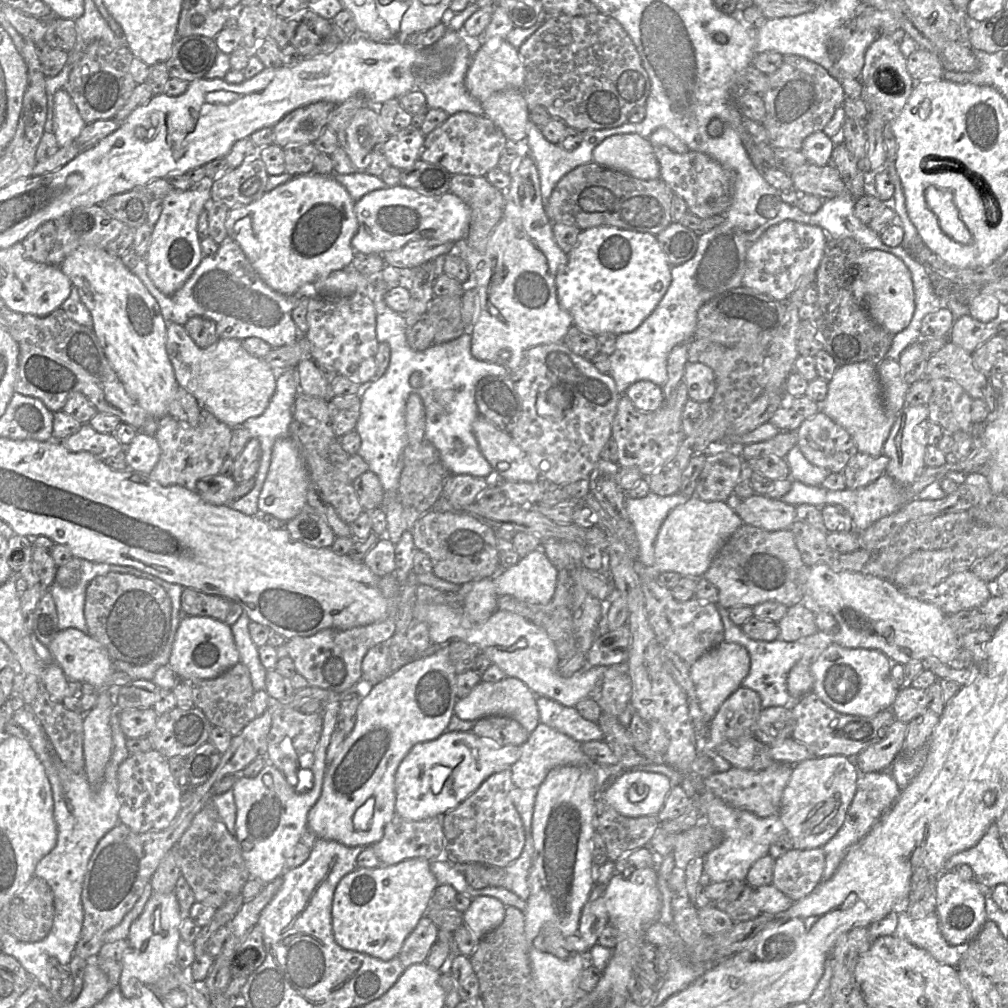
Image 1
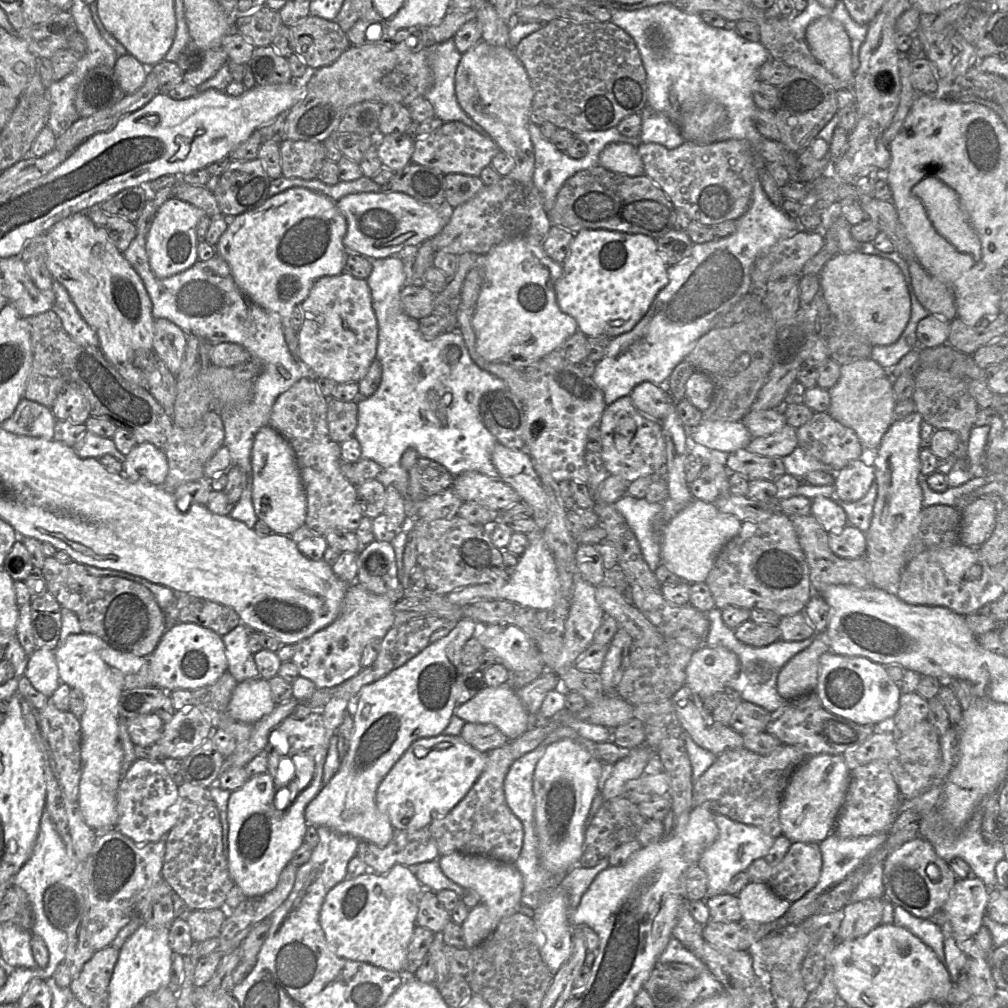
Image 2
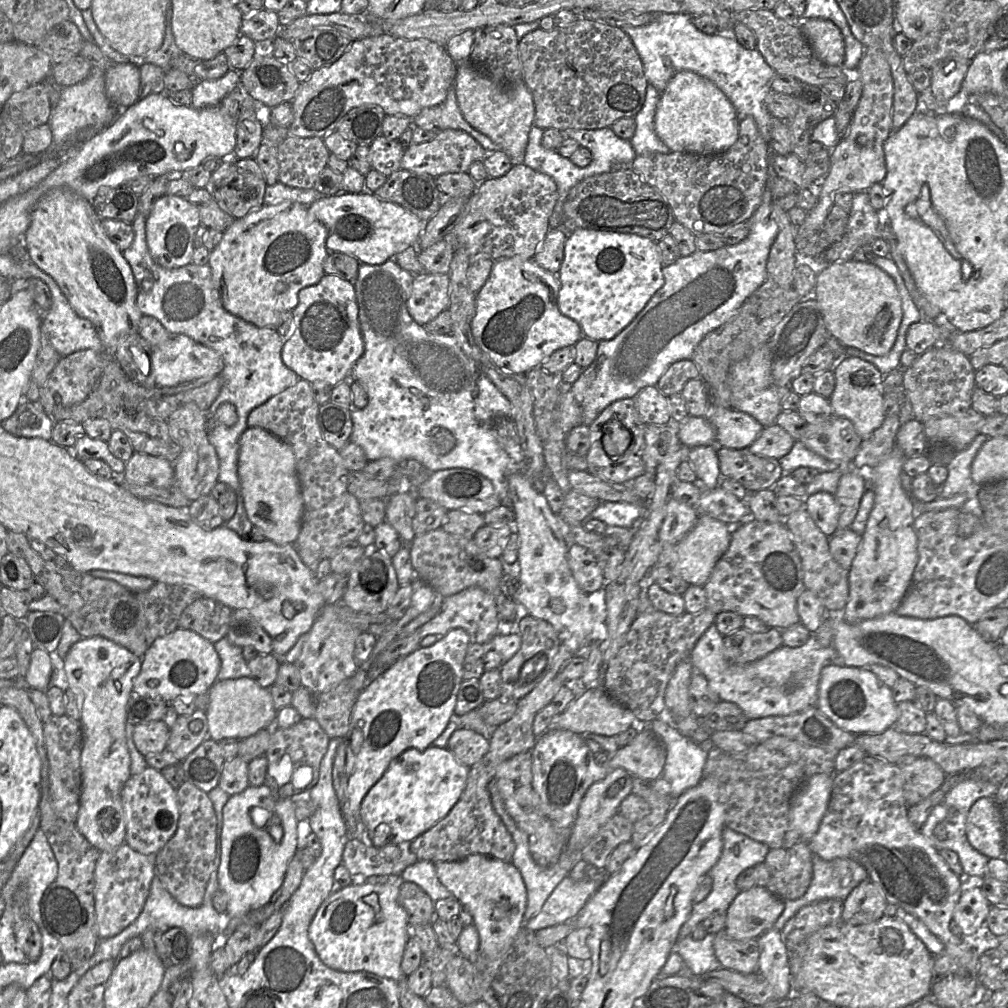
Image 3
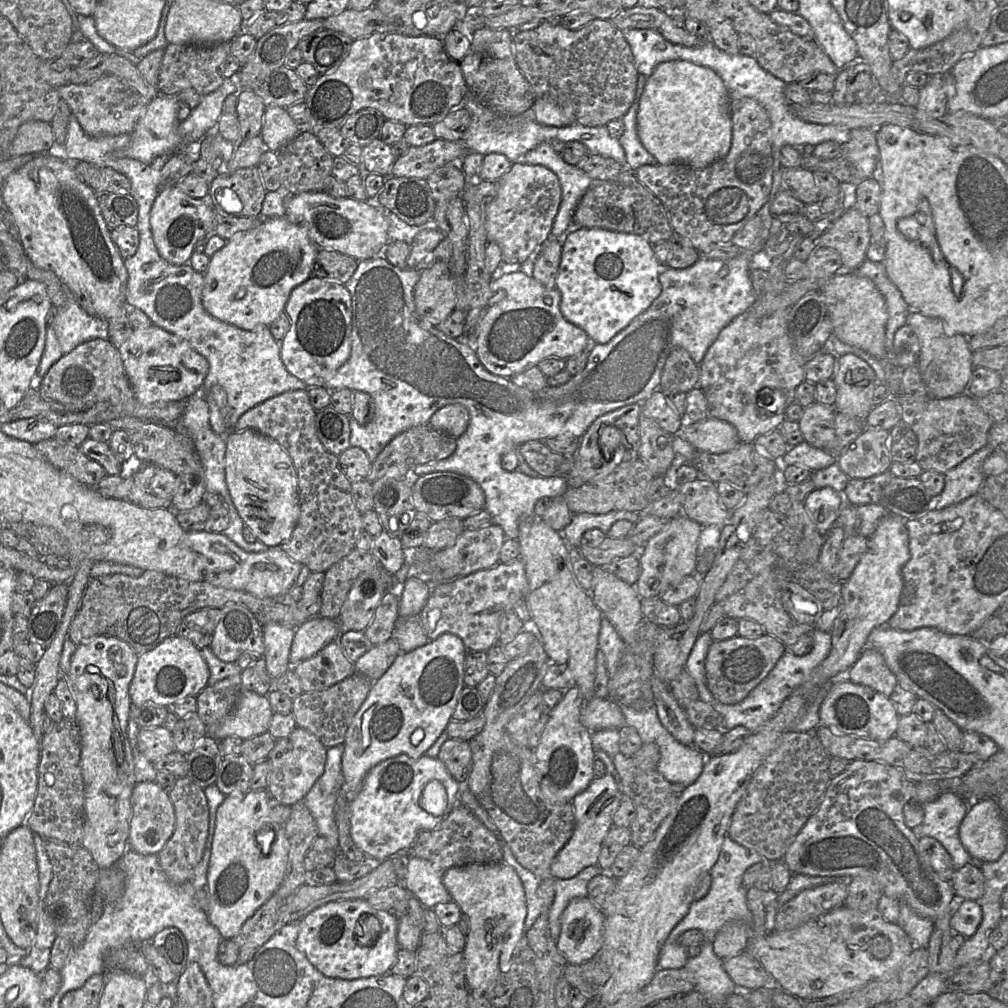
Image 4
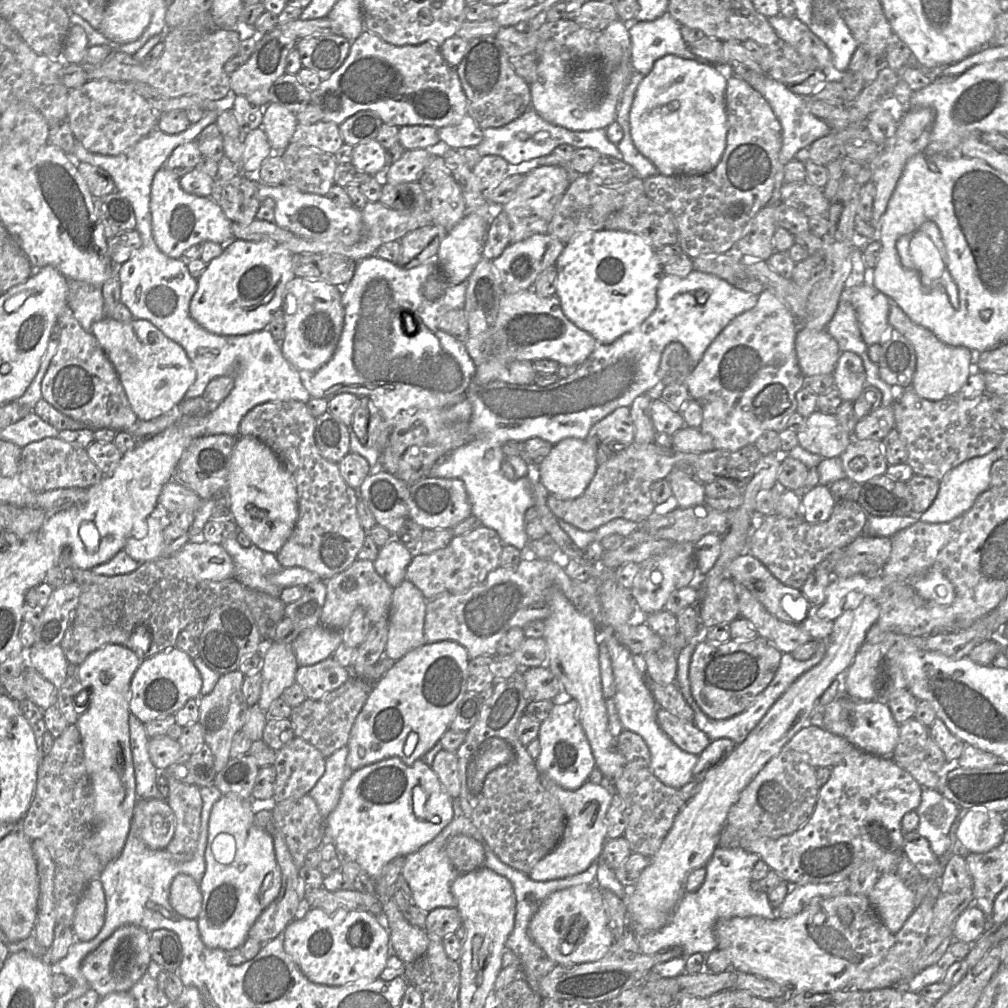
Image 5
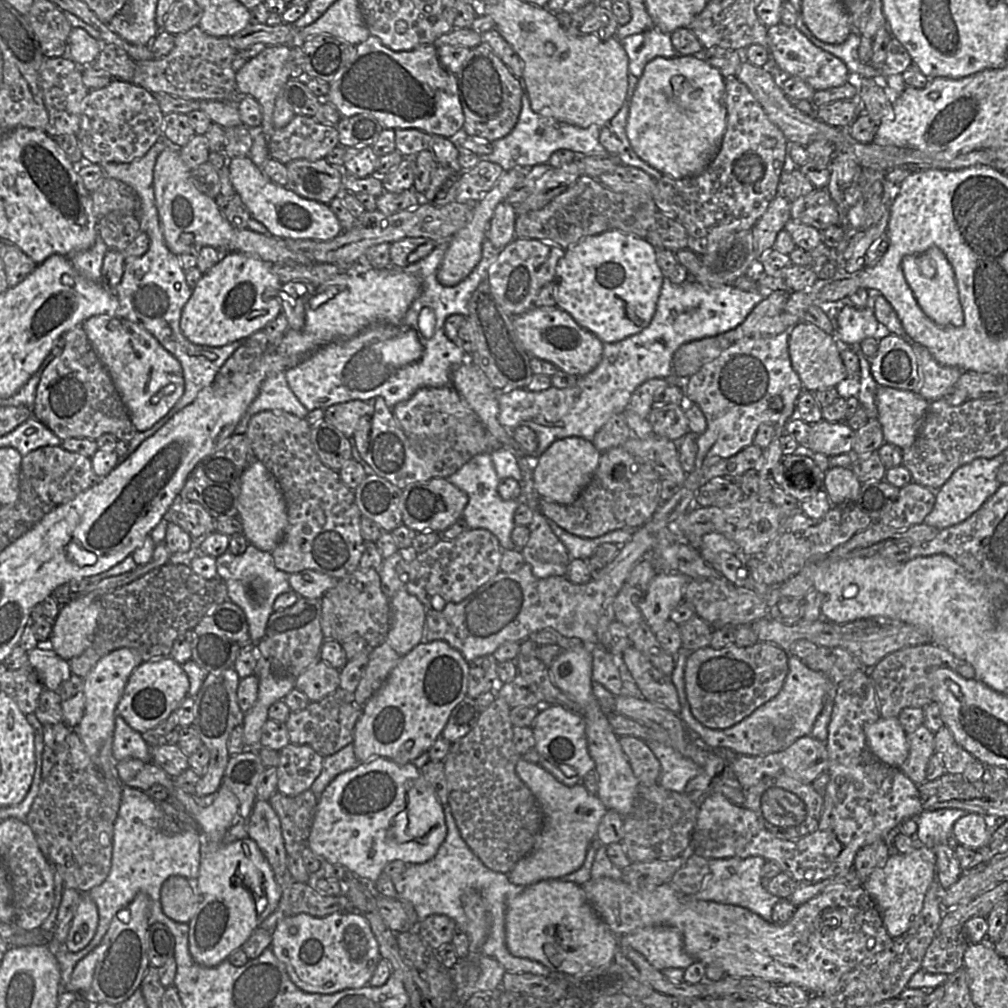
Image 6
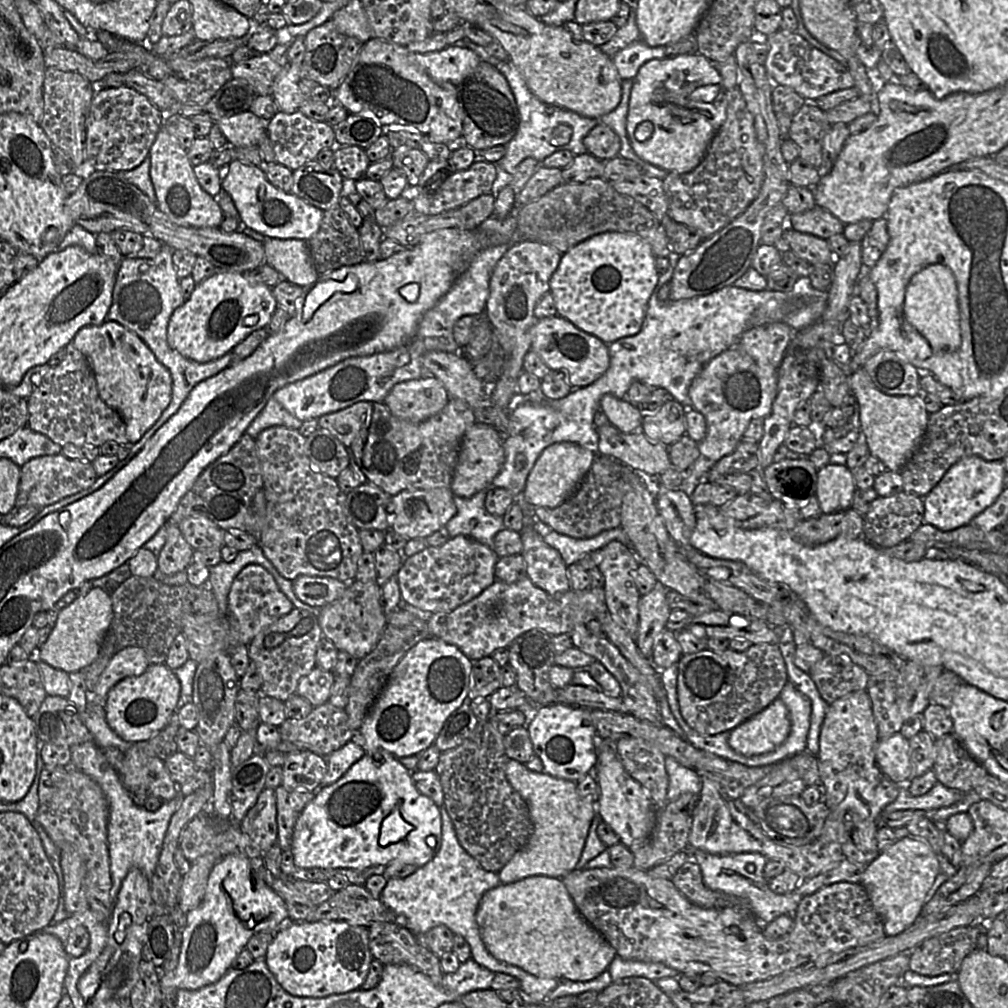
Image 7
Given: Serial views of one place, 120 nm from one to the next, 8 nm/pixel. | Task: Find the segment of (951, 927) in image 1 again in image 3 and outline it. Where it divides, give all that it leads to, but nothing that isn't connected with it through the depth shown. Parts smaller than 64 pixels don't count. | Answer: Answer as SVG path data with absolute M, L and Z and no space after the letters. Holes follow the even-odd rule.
M974 885L962 890L960 899L953 912L953 921L961 928L965 936L975 934L985 925L990 904L981 887Z

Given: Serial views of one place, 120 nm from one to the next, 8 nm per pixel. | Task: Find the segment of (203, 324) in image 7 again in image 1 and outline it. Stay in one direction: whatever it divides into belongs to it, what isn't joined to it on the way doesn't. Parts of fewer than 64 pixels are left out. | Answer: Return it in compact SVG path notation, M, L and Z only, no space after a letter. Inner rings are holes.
M312 172L307 175L293 176L292 180L266 192L259 200L229 210L225 225L228 232L228 239L234 240L239 244L257 274L268 286L284 295L296 295L309 289L309 287L317 280L328 276L334 271L345 269L351 265L354 257L354 248L351 245L351 240L356 234L359 226L354 206L355 202L352 200L347 190L336 181L332 175L322 175Z

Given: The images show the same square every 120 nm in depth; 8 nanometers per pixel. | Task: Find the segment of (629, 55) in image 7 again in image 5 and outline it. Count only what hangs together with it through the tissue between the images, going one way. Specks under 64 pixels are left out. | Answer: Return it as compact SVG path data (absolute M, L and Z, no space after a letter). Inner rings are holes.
M667 11L653 21L631 22L631 67L644 76L661 57L673 54L685 59L702 60L693 54L680 32L681 25Z

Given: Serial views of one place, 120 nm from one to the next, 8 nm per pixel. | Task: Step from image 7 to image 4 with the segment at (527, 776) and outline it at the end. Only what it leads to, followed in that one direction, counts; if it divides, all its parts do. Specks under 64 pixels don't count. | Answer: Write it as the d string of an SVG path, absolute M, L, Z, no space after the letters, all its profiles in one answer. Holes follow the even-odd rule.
M605 773L601 777L594 777L584 791L573 797L571 802L574 808L575 827L570 839L551 863L551 874L555 878L572 878L585 867L597 864L601 844L613 825L613 816L623 794L621 779L618 785L611 774Z

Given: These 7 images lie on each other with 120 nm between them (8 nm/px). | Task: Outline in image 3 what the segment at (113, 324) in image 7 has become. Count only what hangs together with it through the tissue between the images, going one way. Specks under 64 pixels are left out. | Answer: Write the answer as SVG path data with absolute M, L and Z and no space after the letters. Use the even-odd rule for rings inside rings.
M184 334L171 335L164 343L151 347L150 373L154 378L154 387L174 387L201 378L210 381L221 373L223 367L223 359L219 353Z

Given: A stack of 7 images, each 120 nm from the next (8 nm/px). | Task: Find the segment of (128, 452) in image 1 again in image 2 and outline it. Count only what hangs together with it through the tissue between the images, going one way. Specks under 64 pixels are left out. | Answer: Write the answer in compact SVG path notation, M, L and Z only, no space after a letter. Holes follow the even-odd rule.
M148 442L136 444L123 462L122 474L133 482L164 486L167 472L165 452Z

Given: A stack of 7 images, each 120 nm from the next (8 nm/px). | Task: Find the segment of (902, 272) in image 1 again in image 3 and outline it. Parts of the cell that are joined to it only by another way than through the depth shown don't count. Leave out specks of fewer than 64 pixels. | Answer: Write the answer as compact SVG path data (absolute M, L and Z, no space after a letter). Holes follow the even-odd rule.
M853 259L827 264L819 262L815 284L815 300L830 335L846 347L861 350L874 356L885 356L893 347L902 321L901 297L895 281L879 267Z

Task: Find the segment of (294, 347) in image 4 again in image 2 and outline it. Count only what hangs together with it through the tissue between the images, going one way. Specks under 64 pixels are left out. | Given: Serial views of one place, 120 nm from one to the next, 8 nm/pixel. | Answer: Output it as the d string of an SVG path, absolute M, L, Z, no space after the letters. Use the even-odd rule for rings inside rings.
M342 272L318 279L301 303L304 321L298 331L299 360L314 377L358 383L376 357L378 326L365 279Z

